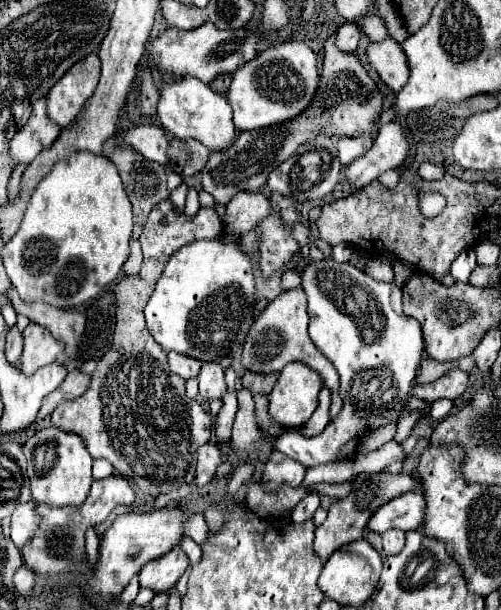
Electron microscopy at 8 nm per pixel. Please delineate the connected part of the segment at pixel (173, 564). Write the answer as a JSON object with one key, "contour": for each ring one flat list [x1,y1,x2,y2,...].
{"contour":[[175,546,165,556,155,558,141,568,139,572,141,588,149,588,155,594,169,592,177,584,177,580,183,576,187,566,189,566,187,554,179,546]]}

